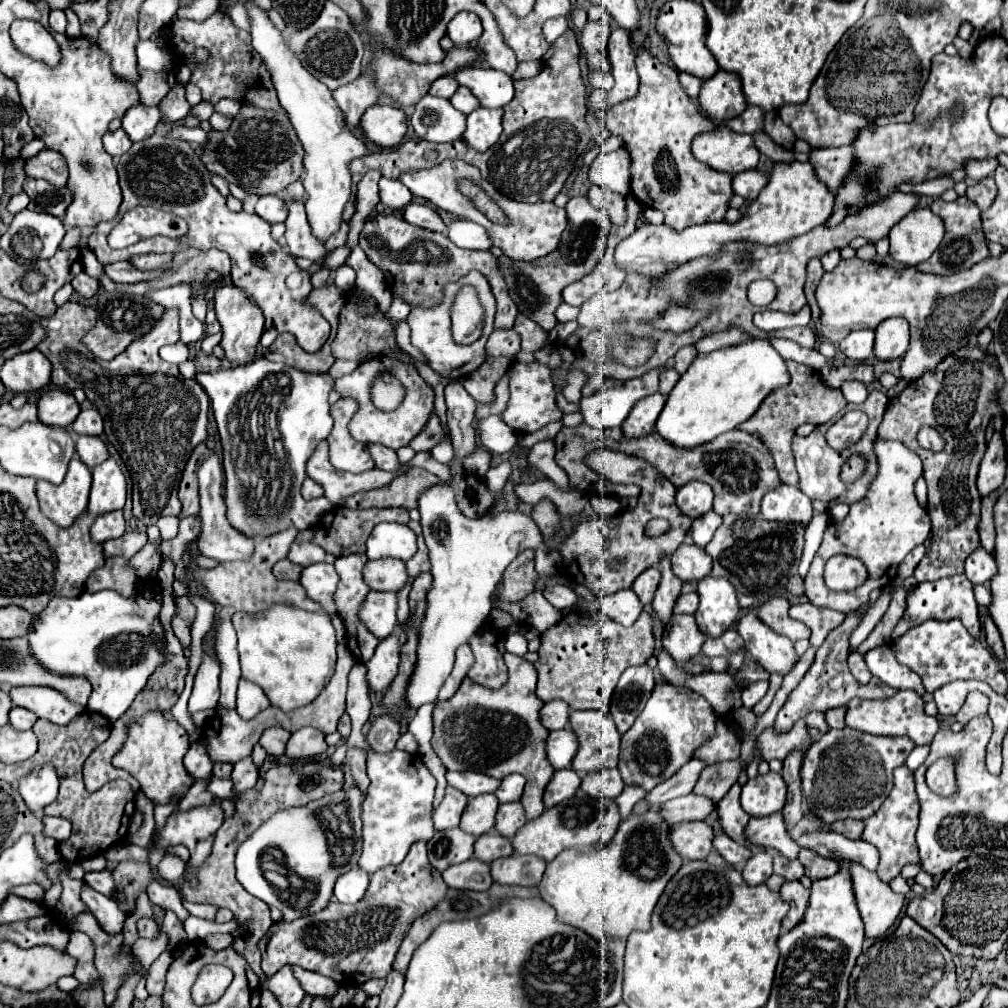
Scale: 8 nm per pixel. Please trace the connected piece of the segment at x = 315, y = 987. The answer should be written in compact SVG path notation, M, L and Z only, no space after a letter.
M294 966L294 976L300 980L302 988L306 994L310 996L334 996L338 992L338 984L332 980L332 978L326 978L326 976L320 976L320 974L314 974L314 972L308 972L300 966Z

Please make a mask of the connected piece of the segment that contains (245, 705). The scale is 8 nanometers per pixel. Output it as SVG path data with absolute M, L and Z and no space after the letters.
M240 680L238 684L238 700L236 700L236 710L244 720L254 718L258 712L266 710L270 706L268 696L264 694L264 690L250 682L250 680Z

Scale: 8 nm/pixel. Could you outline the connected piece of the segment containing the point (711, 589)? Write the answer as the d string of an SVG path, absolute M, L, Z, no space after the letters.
M706 576L698 582L700 606L696 610L696 622L706 636L720 636L738 616L736 590L726 578Z

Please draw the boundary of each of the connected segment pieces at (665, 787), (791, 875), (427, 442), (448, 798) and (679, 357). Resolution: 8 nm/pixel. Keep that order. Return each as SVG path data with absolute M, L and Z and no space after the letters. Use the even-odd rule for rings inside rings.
M694 758L688 764L684 764L672 778L664 780L660 786L656 786L654 790L650 790L648 796L646 796L646 800L652 804L652 810L658 810L660 804L664 804L670 798L678 798L678 796L690 794L692 788L694 788L694 784L698 782L700 772L704 768L706 768L706 762Z
M768 850L774 858L774 872L784 876L786 880L800 880L804 876L804 866L800 866L798 860L788 860L788 858L780 858L780 854L776 854L774 850Z
M432 414L430 416L430 420L426 422L426 426L424 426L424 430L416 436L416 438L412 438L412 442L410 442L410 448L414 450L414 452L420 452L420 450L432 450L438 442L440 442L440 438L442 438L442 428L440 428L440 420L438 420L438 416L436 414Z
M446 786L446 796L442 800L442 804L434 810L434 828L436 830L448 830L448 828L456 828L460 824L460 816L466 808L466 794L462 794L460 790Z
M684 348L684 350L678 350L678 352L676 352L676 356L674 356L674 360L676 360L674 370L676 370L678 374L684 374L684 372L688 370L688 366L690 366L696 358L698 358L698 352L696 352L694 348Z

